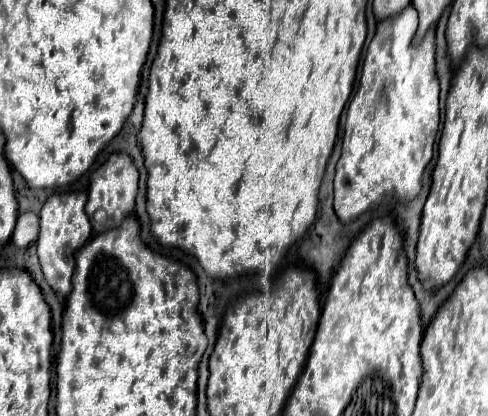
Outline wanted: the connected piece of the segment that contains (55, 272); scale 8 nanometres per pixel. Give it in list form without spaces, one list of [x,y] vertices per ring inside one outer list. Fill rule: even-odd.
[[[65,192],[52,195],[41,210],[41,230],[37,238],[37,256],[49,286],[57,296],[67,298],[71,292],[71,274],[75,268],[75,252],[91,238],[91,222],[85,214],[87,192]]]

